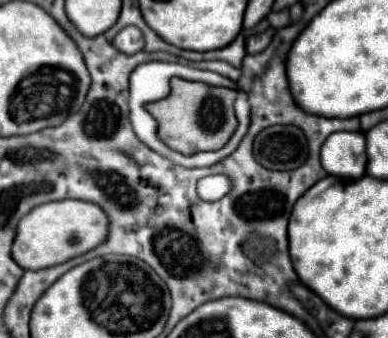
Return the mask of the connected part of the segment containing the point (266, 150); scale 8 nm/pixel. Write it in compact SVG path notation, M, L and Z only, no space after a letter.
M295 126L265 128L255 138L253 150L257 162L269 170L295 170L307 160L307 152L303 150L303 132Z

